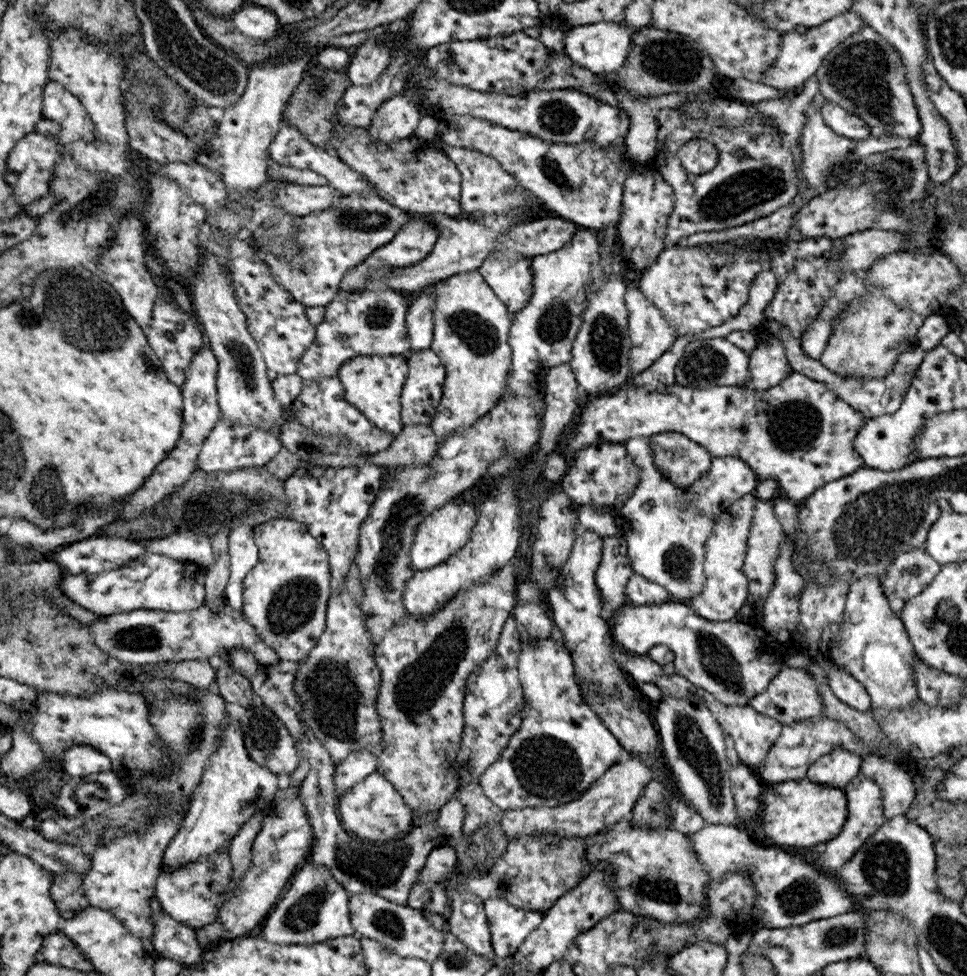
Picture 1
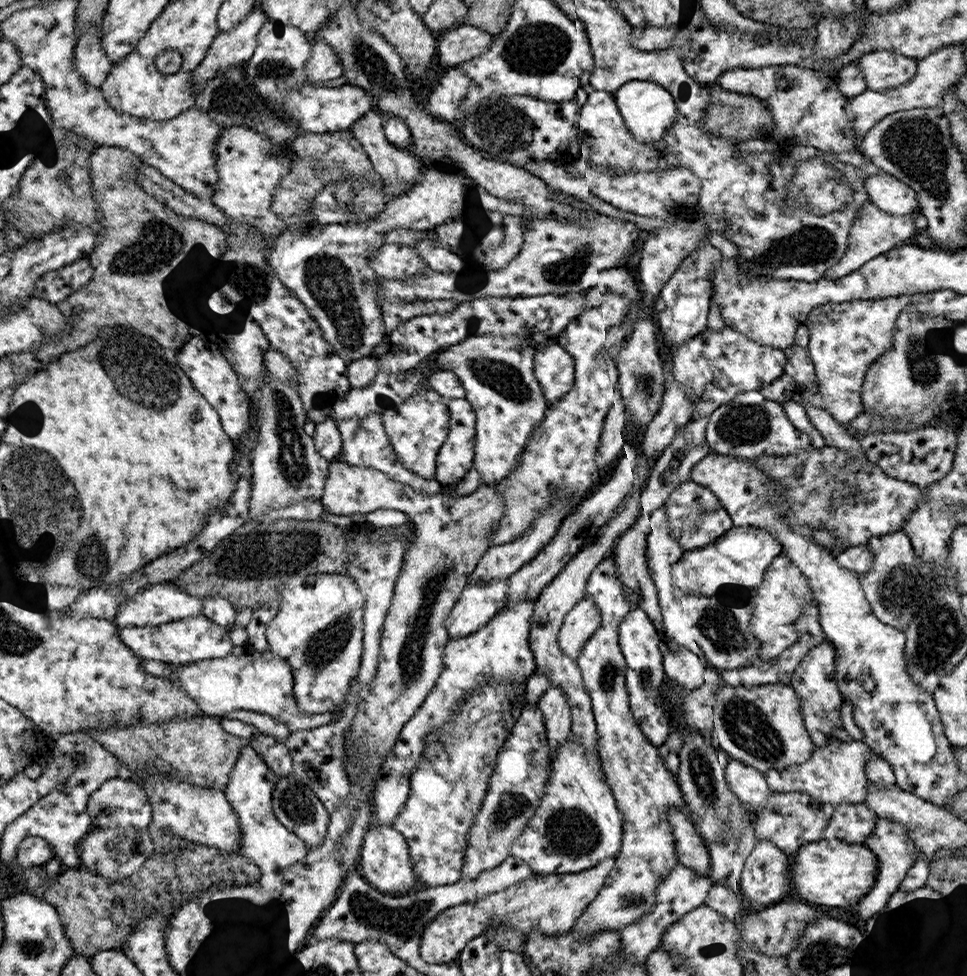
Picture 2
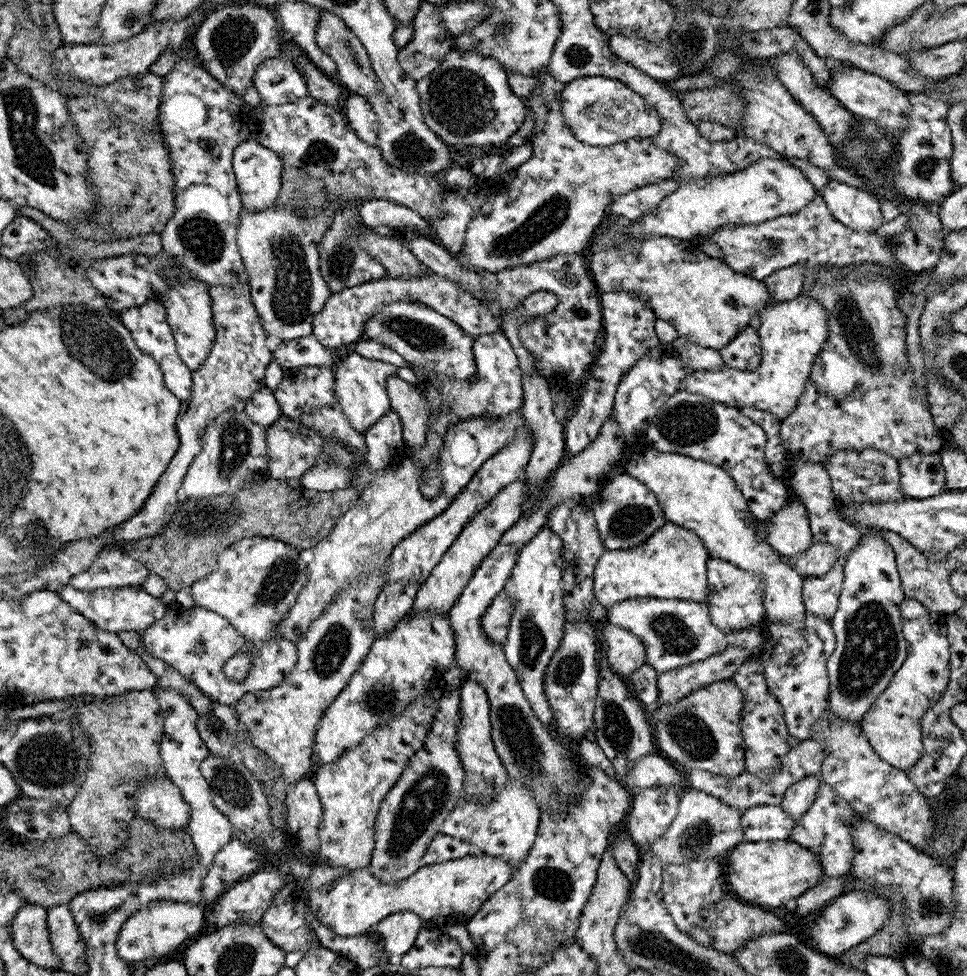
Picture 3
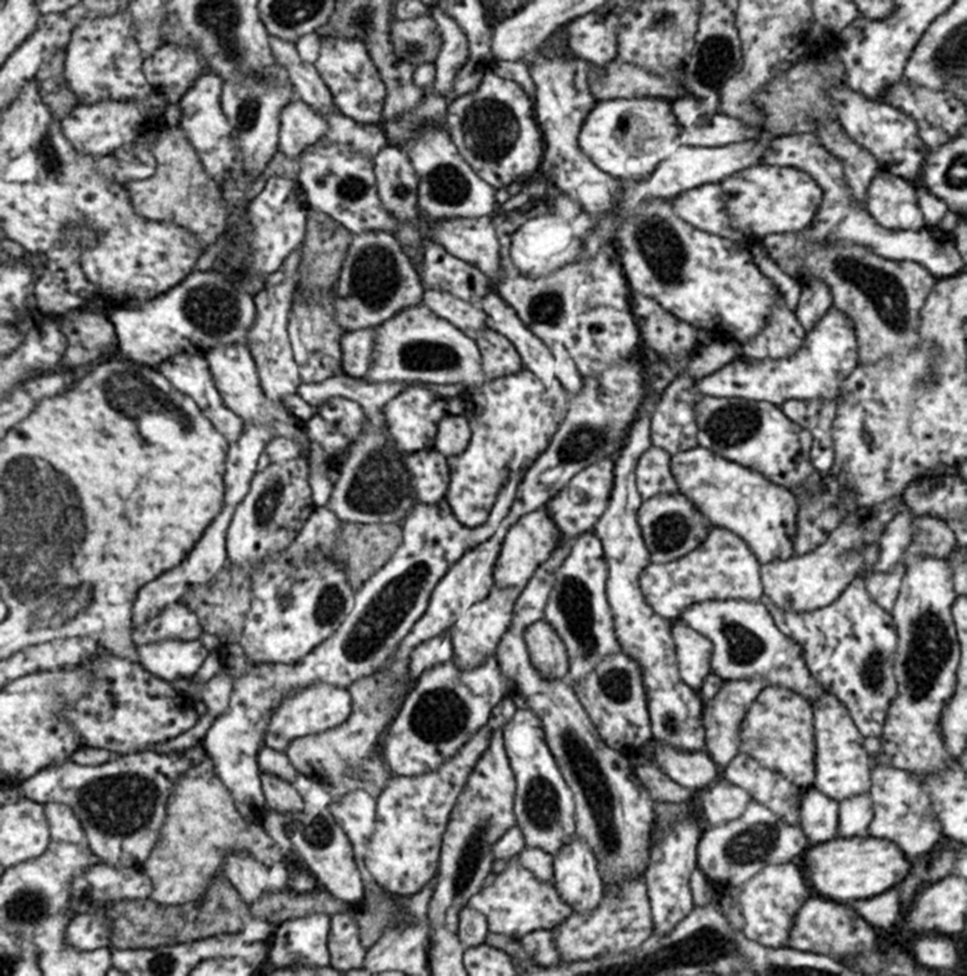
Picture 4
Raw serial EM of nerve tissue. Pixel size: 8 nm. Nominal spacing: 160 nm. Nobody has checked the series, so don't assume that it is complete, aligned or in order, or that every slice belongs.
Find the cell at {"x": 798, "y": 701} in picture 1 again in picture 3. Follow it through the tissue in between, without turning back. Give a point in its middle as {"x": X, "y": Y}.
{"x": 807, "y": 759}

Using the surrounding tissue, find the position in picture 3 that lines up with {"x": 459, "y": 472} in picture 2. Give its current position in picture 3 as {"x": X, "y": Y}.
{"x": 407, "y": 444}

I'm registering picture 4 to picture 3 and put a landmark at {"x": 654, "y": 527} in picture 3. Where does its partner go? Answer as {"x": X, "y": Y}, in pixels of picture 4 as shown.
{"x": 713, "y": 531}

